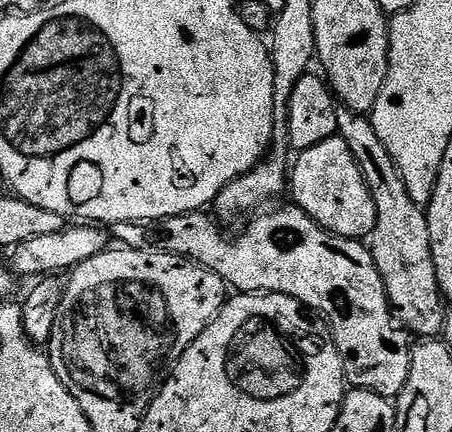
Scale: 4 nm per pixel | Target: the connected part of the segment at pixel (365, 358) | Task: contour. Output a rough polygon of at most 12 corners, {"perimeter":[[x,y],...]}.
{"perimeter":[[300,206],[236,238],[203,210],[116,222],[240,294],[322,316],[348,383],[398,399],[413,338],[370,249]]}

